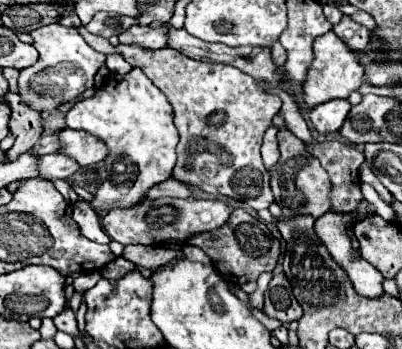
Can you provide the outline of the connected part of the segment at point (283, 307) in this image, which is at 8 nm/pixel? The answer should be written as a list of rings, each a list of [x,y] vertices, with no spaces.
[[[276,274],[266,290],[266,304],[264,314],[268,318],[276,318],[282,324],[290,324],[294,320],[300,320],[302,308],[298,300],[292,296],[292,286],[284,274]]]

